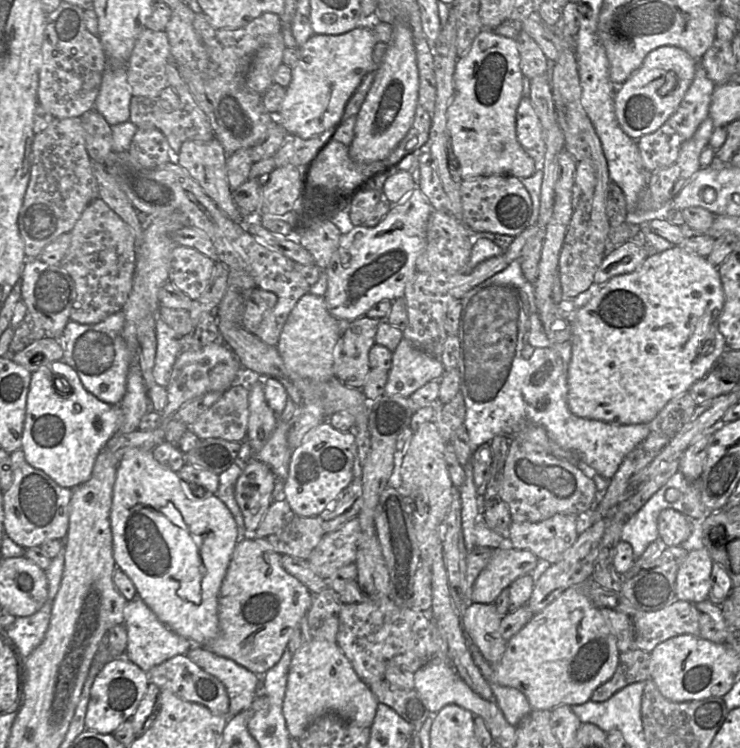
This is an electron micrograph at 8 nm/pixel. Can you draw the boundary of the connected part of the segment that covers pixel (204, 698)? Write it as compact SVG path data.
M176 655L153 667L148 672L148 677L149 681L161 690L167 689L185 701L201 704L214 714L228 716L229 697L224 684L215 676L205 672L187 655Z

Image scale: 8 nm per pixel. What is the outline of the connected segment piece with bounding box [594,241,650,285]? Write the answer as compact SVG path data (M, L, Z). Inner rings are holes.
M632 241L609 250L594 276L594 282L604 285L611 278L636 271L649 256L650 249L640 247Z

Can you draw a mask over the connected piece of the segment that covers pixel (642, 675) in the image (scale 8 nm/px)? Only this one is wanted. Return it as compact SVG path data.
M630 649L621 652L614 675L596 688L591 701L603 702L625 686L650 679L650 653L641 649Z

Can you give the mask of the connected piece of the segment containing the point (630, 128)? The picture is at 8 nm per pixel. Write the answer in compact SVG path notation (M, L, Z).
M662 46L649 52L638 70L618 86L614 94L615 113L623 131L635 141L657 131L678 109L698 63L675 46Z

